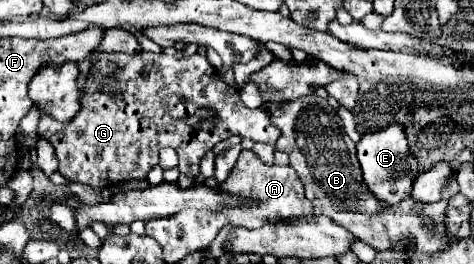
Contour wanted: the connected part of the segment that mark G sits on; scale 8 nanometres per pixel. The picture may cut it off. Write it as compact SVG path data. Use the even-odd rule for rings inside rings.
M141 51L133 57L133 63L132 69L118 65L112 77L90 75L82 107L70 125L62 125L48 115L40 117L40 137L54 147L60 161L58 171L68 181L104 189L106 183L144 179L158 165L158 153L164 147L178 151L180 171L198 177L202 157L218 141L232 135L276 145L280 129L270 121L268 111L264 107L246 109L238 91L220 79L204 55L176 59L163 52ZM178 97L186 97L186 103Z

